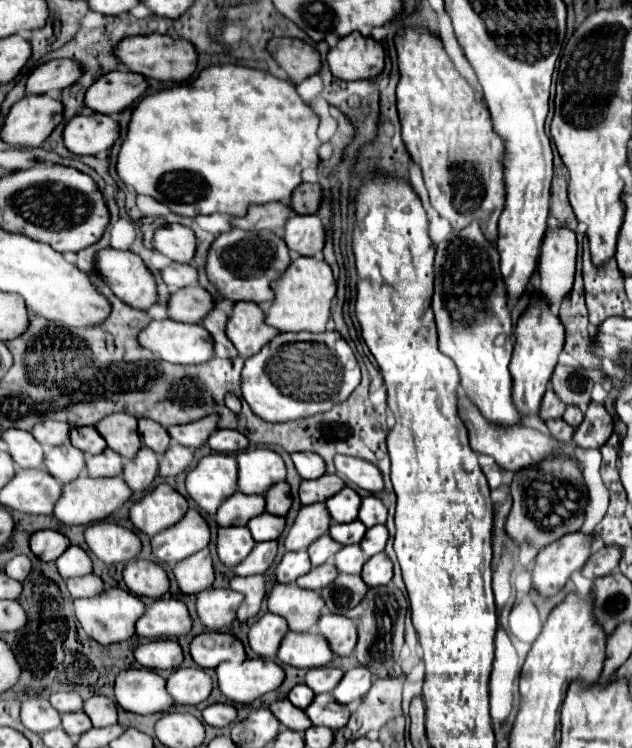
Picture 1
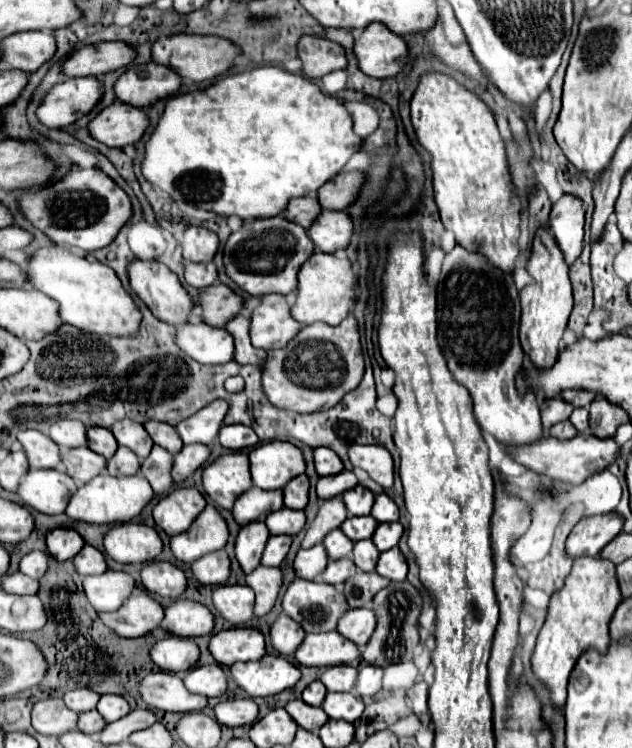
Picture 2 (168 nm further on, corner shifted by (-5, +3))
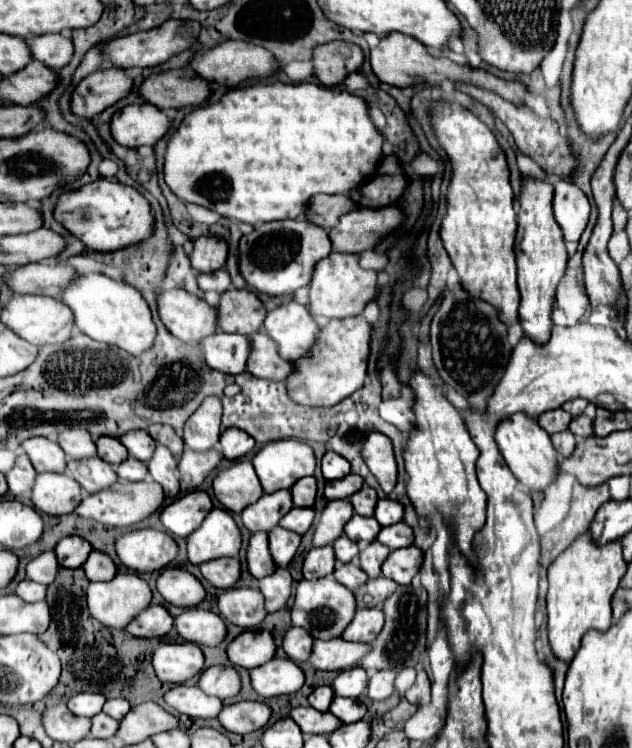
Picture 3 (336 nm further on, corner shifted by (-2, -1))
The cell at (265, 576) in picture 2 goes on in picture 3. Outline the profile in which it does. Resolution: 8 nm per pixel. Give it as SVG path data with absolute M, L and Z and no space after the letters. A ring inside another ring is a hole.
M275 569L271 575L259 579L259 591L265 597L265 611L279 611L291 595L291 575L287 569Z

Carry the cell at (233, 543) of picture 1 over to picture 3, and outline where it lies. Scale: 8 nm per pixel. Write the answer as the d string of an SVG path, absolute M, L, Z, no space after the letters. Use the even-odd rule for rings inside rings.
M259 531L253 533L247 545L247 569L255 579L265 577L267 573L275 571L275 563L271 561L269 547L267 547L267 533Z

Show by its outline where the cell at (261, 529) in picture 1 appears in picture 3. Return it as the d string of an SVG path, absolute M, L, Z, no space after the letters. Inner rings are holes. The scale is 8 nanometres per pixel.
M293 507L281 521L279 521L279 527L283 529L289 529L297 535L303 535L311 523L313 523L313 517L315 517L315 511L313 509L299 509L299 507Z

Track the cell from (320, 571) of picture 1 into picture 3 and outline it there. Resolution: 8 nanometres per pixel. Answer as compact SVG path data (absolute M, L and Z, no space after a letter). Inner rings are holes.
M351 561L351 563L337 563L335 565L335 571L333 571L333 577L341 583L341 585L345 585L347 589L357 589L359 585L363 585L369 577L359 569L359 565L355 563L355 561Z

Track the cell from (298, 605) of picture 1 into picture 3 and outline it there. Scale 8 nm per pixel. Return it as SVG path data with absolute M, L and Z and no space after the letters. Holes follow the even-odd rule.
M331 575L315 581L299 581L295 589L295 599L291 607L291 621L309 631L313 639L333 639L343 633L343 629L351 623L355 615L355 597L353 593L339 585Z

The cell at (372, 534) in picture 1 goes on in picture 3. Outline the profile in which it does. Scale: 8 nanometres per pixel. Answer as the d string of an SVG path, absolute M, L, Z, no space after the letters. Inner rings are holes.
M395 523L391 527L383 527L381 533L377 535L377 541L387 545L389 549L401 549L409 547L413 543L413 531L407 523Z

